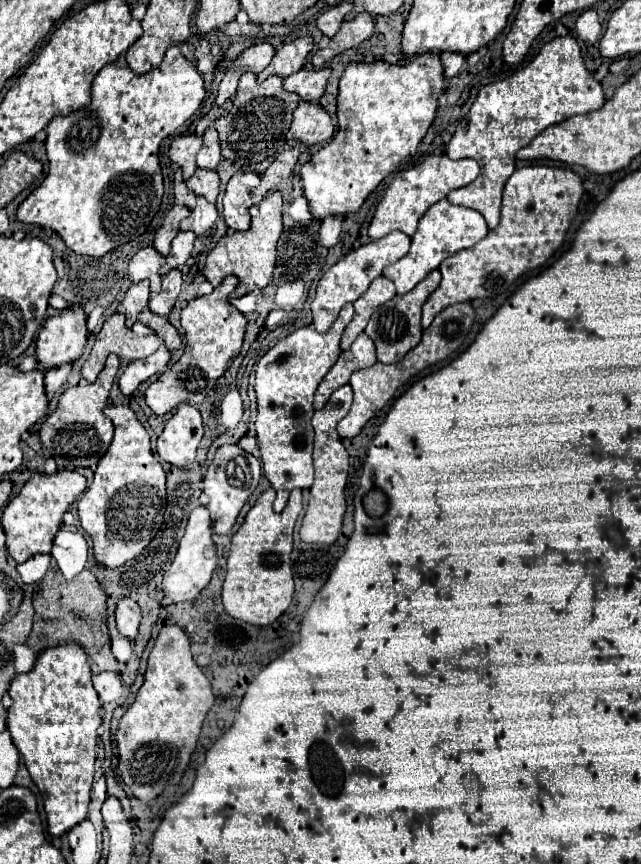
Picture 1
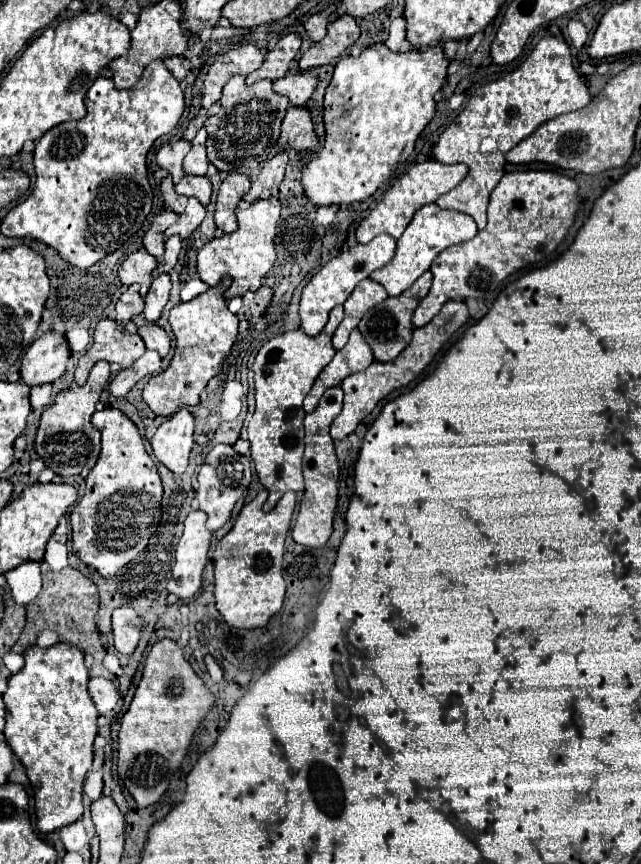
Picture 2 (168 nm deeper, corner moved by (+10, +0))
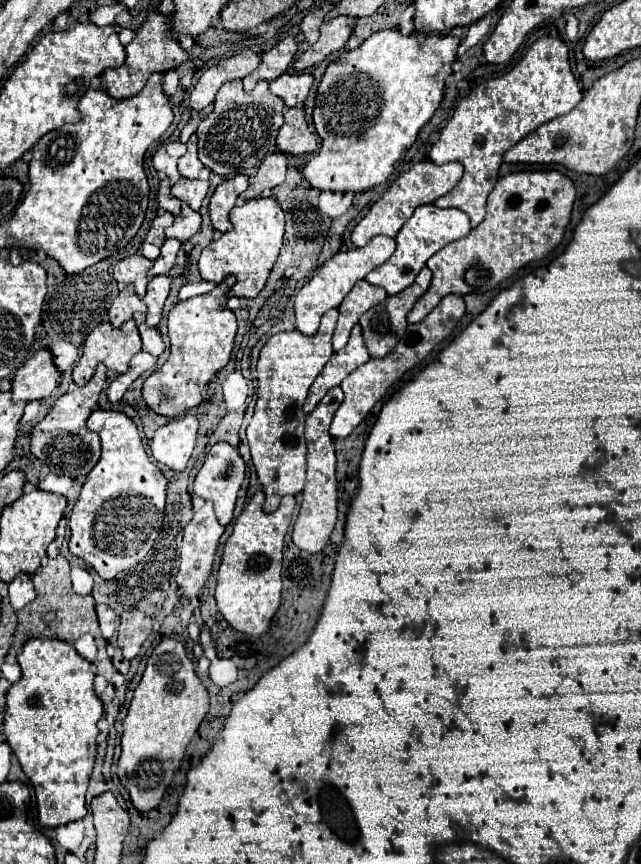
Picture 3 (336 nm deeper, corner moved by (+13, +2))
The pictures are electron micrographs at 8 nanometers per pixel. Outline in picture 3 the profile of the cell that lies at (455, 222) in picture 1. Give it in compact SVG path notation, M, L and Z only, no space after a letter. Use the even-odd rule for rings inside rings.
M423 204L413 212L413 216L399 230L399 234L395 238L397 250L393 252L393 256L385 264L381 264L373 272L369 272L365 276L365 280L375 286L385 288L387 294L397 294L413 284L419 270L425 266L425 262L437 250L441 250L449 242L455 242L455 240L467 236L469 232L471 232L471 224L469 224L469 216L465 212L461 212L457 208L437 208L433 204Z

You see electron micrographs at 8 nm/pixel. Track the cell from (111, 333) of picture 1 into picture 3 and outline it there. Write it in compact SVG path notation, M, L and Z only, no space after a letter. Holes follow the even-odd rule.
M127 320L121 328L113 328L109 322L99 324L83 344L83 356L79 364L73 368L73 382L77 386L85 386L99 362L103 362L109 370L117 374L125 374L129 368L129 360L141 350L141 338L137 332L137 324Z

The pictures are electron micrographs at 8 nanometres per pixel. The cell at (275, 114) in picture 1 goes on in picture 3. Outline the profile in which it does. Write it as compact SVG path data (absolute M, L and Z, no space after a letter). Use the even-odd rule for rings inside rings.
M241 80L223 84L215 98L215 110L203 118L197 128L199 160L215 174L233 178L257 168L263 158L275 152L277 130L283 124L285 102L269 92L269 84L261 80L253 92L243 92Z

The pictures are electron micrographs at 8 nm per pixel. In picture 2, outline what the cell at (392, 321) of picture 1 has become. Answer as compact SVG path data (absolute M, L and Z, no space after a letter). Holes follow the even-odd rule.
M424 272L406 292L402 292L396 298L386 298L382 304L370 308L364 314L364 318L358 324L358 330L364 336L364 340L368 342L368 346L372 348L374 360L378 360L378 362L390 362L390 360L394 360L410 344L410 338L412 338L412 332L414 332L412 314L414 314L418 302L428 294L430 286L432 286L432 272Z

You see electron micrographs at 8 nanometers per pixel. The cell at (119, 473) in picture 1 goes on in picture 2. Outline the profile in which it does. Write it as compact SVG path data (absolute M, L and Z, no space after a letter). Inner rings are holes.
M104 408L94 412L92 424L102 434L102 452L96 460L96 466L90 470L86 478L86 492L74 504L70 512L70 524L72 524L72 542L74 550L78 552L78 558L94 566L102 576L114 576L122 566L126 566L130 560L134 560L144 546L148 544L148 538L156 532L156 526L160 524L160 500L162 500L162 482L156 470L156 464L144 450L142 436L136 428L136 424L120 410L116 408Z

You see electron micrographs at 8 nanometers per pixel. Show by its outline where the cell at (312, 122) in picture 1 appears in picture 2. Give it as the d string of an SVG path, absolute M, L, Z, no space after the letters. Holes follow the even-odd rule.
M290 106L286 110L284 122L282 122L282 138L286 146L294 150L310 150L318 144L318 136L314 130L312 116L306 108L294 108Z

